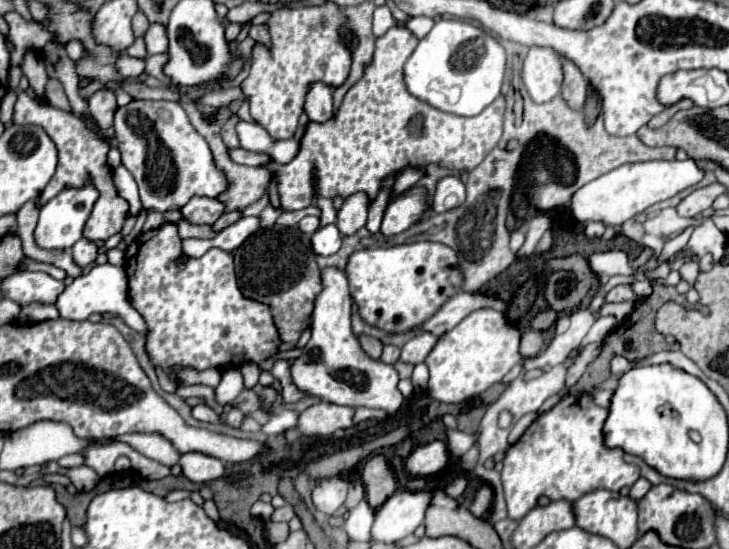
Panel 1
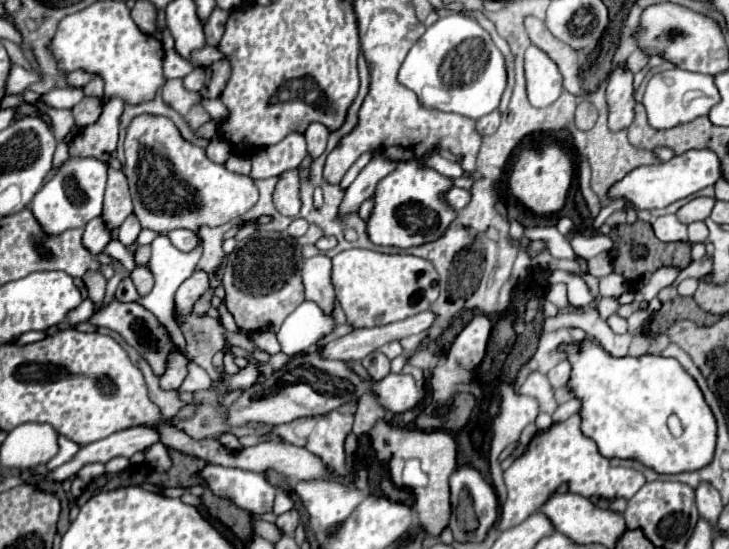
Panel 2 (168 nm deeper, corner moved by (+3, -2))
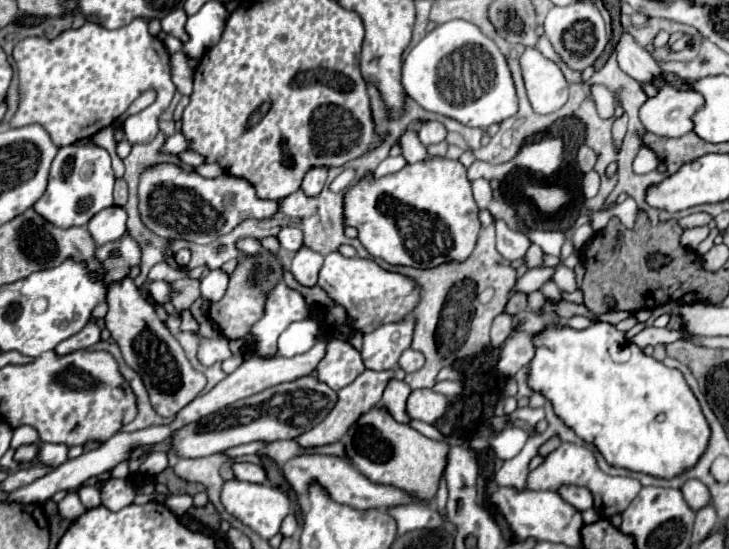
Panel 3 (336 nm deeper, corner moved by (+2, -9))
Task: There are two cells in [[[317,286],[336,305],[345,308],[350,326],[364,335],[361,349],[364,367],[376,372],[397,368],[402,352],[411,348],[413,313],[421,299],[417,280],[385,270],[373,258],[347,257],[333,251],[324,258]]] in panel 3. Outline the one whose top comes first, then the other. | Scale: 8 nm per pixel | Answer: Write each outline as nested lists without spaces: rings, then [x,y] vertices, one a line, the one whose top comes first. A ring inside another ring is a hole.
[[[338,251],[325,256],[317,286],[336,305],[345,308],[350,326],[362,334],[368,334],[384,324],[402,323],[402,320],[409,319],[421,299],[421,286],[417,280],[385,270],[373,258],[347,257]]]
[[[411,315],[402,323],[384,324],[363,334],[361,357],[364,367],[376,372],[397,368],[402,352],[411,348],[414,324]]]

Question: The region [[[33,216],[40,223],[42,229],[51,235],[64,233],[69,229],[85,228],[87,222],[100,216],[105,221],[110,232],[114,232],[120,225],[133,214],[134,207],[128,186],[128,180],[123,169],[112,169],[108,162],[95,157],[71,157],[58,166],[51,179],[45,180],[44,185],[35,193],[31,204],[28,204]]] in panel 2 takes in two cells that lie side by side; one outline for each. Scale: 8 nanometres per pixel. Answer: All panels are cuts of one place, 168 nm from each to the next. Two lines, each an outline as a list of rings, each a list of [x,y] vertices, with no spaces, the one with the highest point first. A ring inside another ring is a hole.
[[[71,157],[58,166],[51,179],[35,193],[28,206],[42,229],[51,235],[69,229],[85,228],[87,222],[103,212],[103,203],[108,181],[108,162],[95,157]]]
[[[108,169],[108,181],[105,190],[104,203],[103,203],[103,212],[101,212],[100,217],[105,221],[107,228],[110,232],[114,232],[116,227],[120,225],[133,214],[134,207],[130,194],[130,189],[128,186],[128,180],[125,176],[123,169]]]

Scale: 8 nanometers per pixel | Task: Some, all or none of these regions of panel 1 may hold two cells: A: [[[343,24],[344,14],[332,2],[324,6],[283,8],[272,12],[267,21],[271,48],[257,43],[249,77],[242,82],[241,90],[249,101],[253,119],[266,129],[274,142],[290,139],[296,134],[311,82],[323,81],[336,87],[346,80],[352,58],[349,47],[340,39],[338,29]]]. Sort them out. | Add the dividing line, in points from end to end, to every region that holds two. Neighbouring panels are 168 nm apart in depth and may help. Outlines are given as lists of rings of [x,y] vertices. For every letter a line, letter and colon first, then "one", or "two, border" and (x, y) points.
A: one

